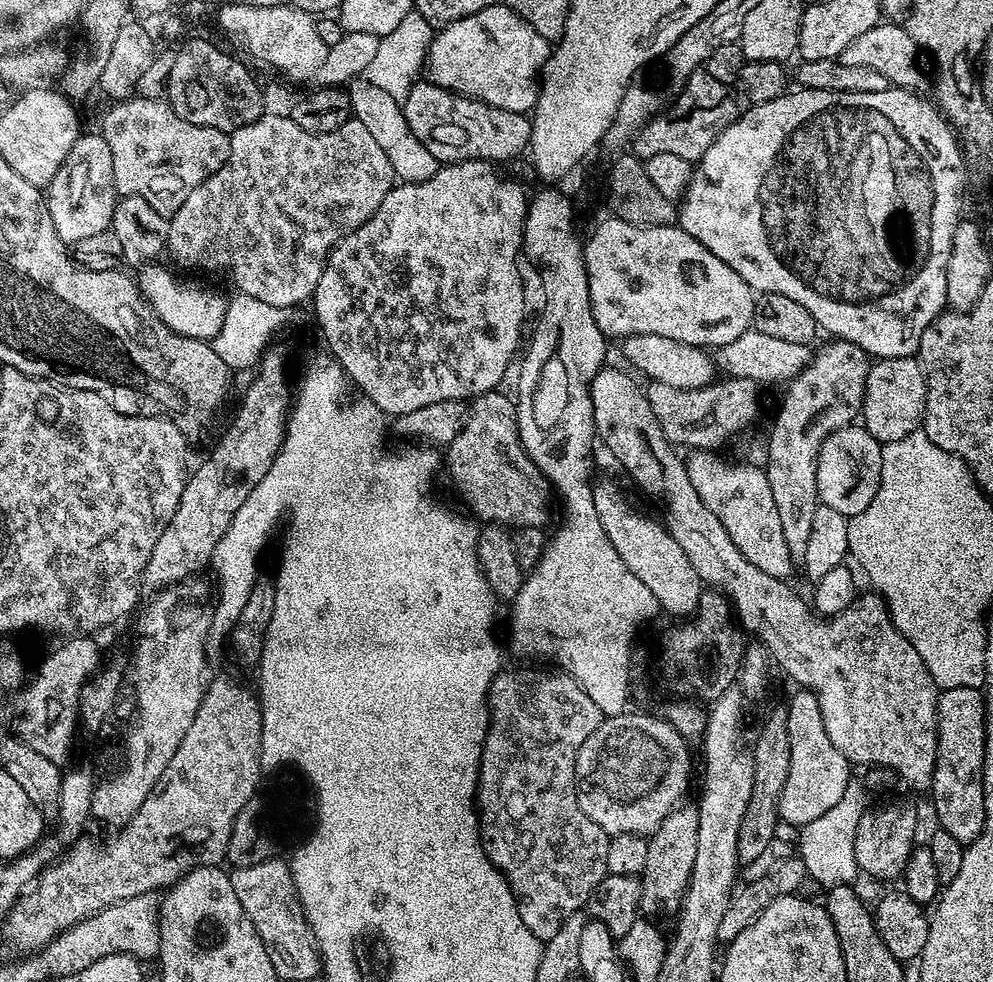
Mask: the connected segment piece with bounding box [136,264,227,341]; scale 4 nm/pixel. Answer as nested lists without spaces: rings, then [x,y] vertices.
[[[151,264],[143,267],[137,277],[141,295],[159,315],[163,324],[172,332],[199,340],[212,340],[219,332],[225,318],[227,301],[218,293],[184,278],[176,278],[170,271]]]

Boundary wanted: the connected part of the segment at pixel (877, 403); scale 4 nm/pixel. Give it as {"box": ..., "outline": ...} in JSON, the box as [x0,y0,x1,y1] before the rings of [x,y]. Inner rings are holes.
{"box":[862,356,926,445],"outline":[[[916,356],[876,360],[869,367],[864,391],[862,426],[879,444],[886,445],[921,427],[926,406],[924,372]]]}

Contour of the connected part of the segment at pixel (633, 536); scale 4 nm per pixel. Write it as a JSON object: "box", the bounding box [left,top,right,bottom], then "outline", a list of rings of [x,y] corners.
{"box":[592,479,702,618],"outline":[[[597,479],[592,486],[594,494],[594,510],[598,510],[598,518],[602,522],[602,530],[606,530],[606,538],[610,538],[610,546],[618,550],[618,558],[626,562],[630,574],[638,578],[650,589],[650,594],[658,598],[661,609],[672,618],[680,618],[695,612],[702,581],[694,566],[690,566],[690,558],[682,554],[682,546],[674,542],[667,528],[659,519],[651,520],[640,512],[632,512],[632,504],[624,497],[624,492],[612,480]]]}

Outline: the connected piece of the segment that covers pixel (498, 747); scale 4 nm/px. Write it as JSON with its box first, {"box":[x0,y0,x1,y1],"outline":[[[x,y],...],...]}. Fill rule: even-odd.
{"box":[474,668,610,942],"outline":[[[516,668],[513,672],[501,670],[490,682],[488,687],[490,723],[480,755],[480,773],[476,782],[476,798],[474,801],[480,825],[482,850],[486,854],[486,858],[490,858],[494,867],[504,875],[510,890],[516,895],[516,905],[526,930],[530,930],[530,934],[534,934],[534,938],[538,938],[542,942],[547,942],[559,934],[566,918],[581,911],[587,905],[588,896],[594,890],[594,886],[598,886],[598,882],[602,882],[602,878],[608,875],[606,850],[610,839],[608,833],[602,830],[602,826],[598,826],[598,822],[586,818],[582,806],[578,806],[578,798],[576,797],[576,755],[582,746],[582,742],[586,742],[586,738],[590,734],[594,734],[594,730],[598,730],[602,714],[598,710],[598,706],[594,706],[594,701],[588,697],[586,690],[582,690],[582,686],[578,686],[578,682],[574,682],[574,678],[570,678],[559,670],[548,671],[552,672],[543,672],[540,668]]]}

